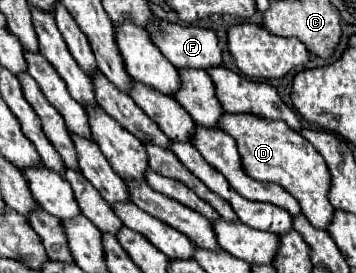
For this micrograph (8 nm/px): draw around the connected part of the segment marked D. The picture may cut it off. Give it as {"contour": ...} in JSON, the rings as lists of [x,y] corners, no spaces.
{"contour":[[[224,113],[220,119],[220,129],[232,135],[238,143],[244,171],[258,179],[282,185],[290,195],[294,195],[302,207],[302,213],[316,229],[328,229],[334,217],[334,207],[330,205],[330,171],[322,161],[322,155],[306,141],[300,133],[288,129],[282,121],[262,121],[254,115],[230,115]]]}

